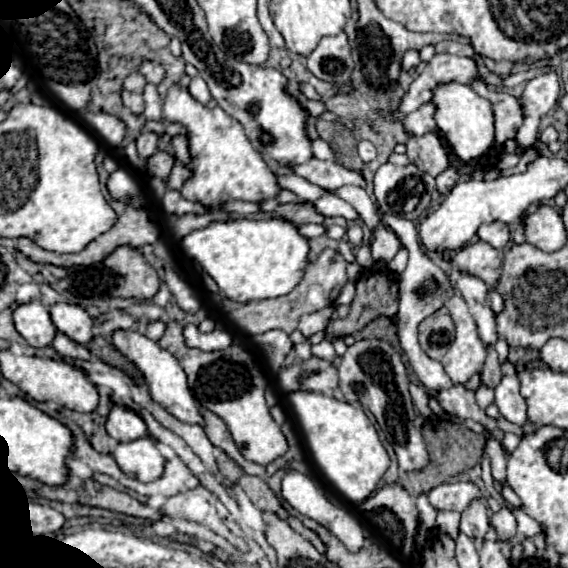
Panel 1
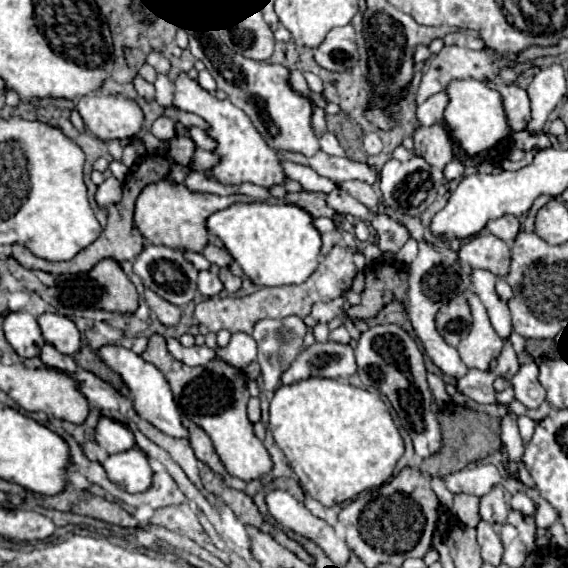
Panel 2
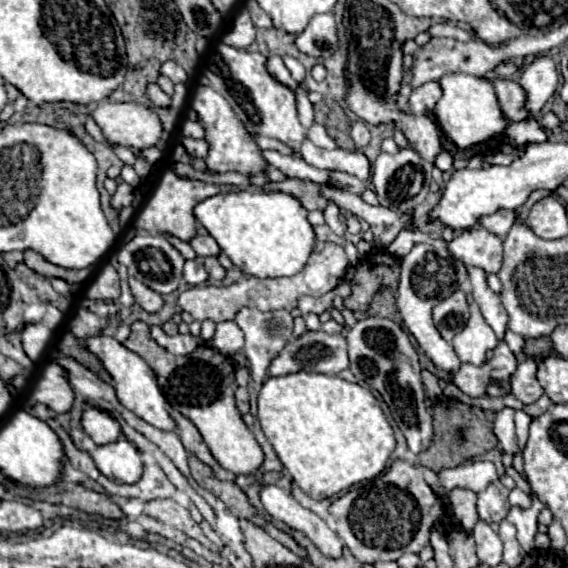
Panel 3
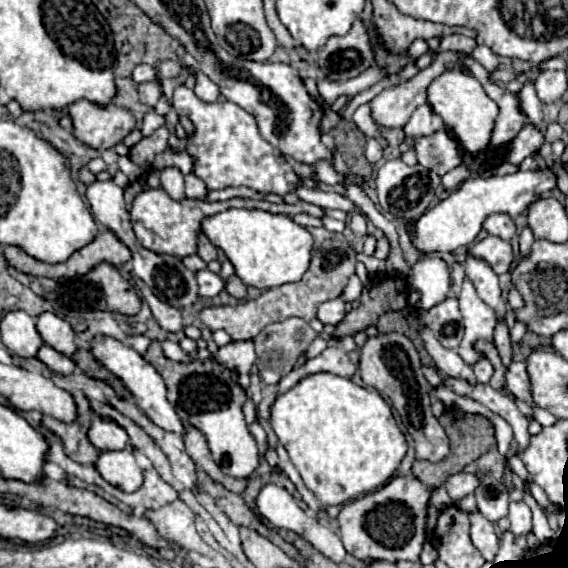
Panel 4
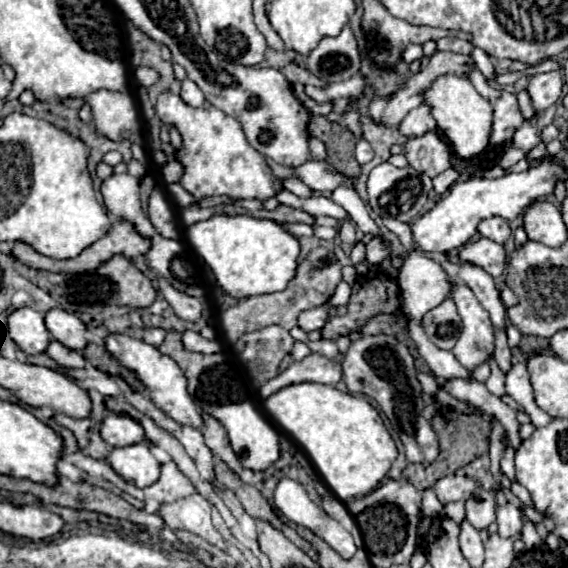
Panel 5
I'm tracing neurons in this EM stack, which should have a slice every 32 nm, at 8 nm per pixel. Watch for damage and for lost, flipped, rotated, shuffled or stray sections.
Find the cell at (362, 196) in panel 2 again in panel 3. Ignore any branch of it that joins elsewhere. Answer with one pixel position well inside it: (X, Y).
(350, 183)

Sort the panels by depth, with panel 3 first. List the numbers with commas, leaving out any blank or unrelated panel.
3, 2, 1, 5, 4

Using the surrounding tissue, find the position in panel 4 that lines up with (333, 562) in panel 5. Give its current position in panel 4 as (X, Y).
(324, 566)

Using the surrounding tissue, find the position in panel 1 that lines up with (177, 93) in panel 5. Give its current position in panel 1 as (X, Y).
(184, 92)

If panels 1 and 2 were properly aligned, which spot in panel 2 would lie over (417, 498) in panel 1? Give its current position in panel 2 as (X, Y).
(434, 484)

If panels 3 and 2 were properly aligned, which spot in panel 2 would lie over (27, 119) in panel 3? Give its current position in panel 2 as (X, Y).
(18, 113)

